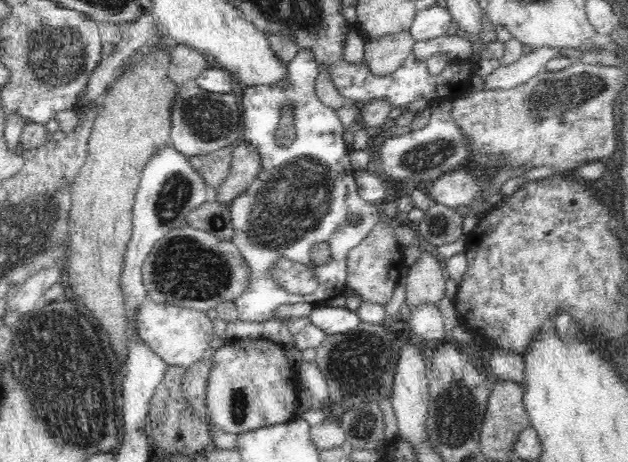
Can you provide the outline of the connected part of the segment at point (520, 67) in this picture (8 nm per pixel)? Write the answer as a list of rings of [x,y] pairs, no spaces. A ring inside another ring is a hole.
[[[542,46],[532,49],[531,53],[522,55],[516,62],[507,66],[500,66],[490,76],[480,79],[478,87],[484,90],[492,88],[515,87],[519,83],[526,82],[528,79],[545,70],[544,66],[548,60],[559,56],[561,48],[552,48],[551,46]]]

